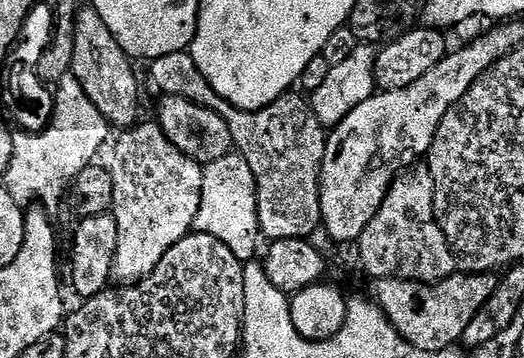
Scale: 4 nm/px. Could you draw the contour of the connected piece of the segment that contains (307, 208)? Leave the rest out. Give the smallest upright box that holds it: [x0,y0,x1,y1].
[148,51,327,242]

